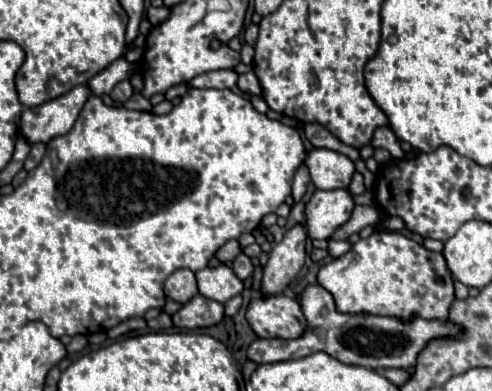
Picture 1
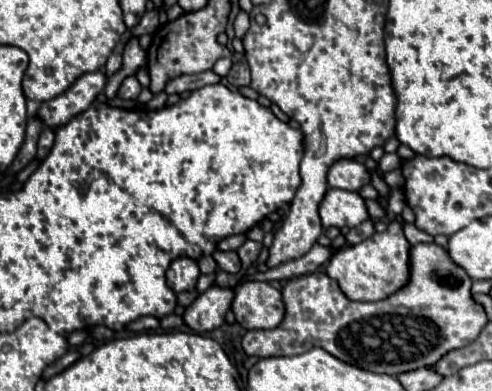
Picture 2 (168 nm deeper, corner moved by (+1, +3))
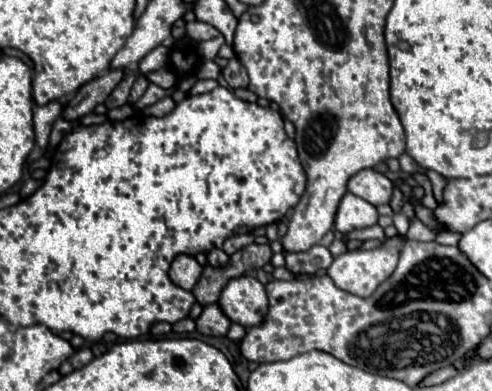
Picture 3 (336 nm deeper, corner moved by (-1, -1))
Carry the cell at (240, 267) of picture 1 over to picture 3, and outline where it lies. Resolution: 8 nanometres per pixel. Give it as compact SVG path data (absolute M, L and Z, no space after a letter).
M213 248L213 250L207 254L207 260L209 260L209 264L211 264L211 266L219 268L219 266L227 266L227 260L229 260L229 256L227 256L223 250L219 250L219 248Z

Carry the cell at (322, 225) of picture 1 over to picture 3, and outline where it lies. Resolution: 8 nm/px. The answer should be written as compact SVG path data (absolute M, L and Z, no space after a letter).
M347 192L337 208L337 216L335 216L335 230L347 234L351 230L357 228L367 228L377 224L377 210L373 204L369 204L367 200Z

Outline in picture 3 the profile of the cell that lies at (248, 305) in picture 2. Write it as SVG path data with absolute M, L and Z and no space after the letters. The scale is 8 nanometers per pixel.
M241 276L223 288L217 304L231 322L251 328L263 324L263 316L267 314L267 290L257 278Z

